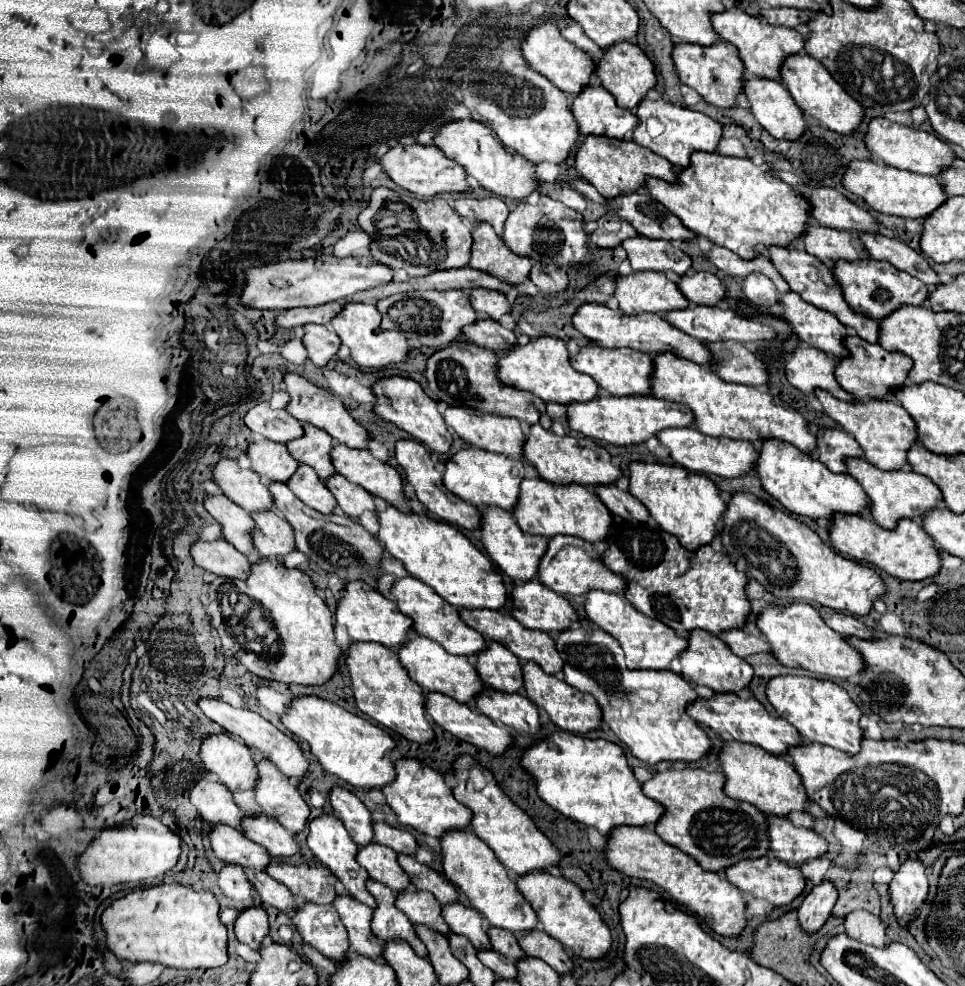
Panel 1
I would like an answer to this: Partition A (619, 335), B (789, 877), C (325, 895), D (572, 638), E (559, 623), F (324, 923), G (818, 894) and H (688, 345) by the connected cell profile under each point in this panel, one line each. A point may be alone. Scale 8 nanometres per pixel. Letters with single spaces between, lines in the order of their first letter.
A H
B
C
D
E
F
G

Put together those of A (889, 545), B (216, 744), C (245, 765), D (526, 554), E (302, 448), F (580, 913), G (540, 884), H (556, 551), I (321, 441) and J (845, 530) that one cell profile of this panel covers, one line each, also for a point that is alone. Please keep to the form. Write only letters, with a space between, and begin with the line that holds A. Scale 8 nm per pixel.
A J
B C
D
E I
F G
H

